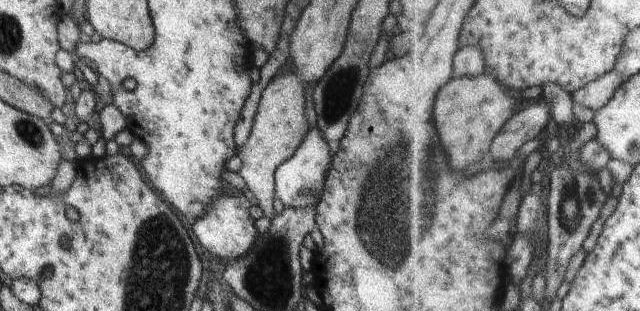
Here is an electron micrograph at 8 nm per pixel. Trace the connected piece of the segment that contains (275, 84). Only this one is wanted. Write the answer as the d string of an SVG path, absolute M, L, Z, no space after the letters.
M288 73L273 77L262 90L260 105L256 110L248 141L237 150L237 156L242 161L238 175L244 179L250 193L256 197L263 216L274 219L272 206L275 192L275 171L278 166L288 161L304 141L310 127L306 119L305 90L307 84L298 77L298 73Z

